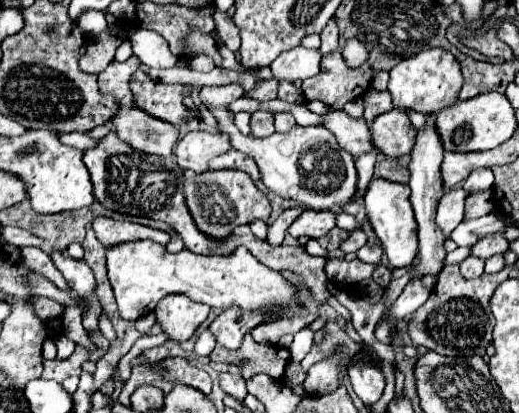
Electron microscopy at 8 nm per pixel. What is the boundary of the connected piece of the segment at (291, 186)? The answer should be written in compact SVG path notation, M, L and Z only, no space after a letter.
M231 83L225 87L203 87L199 93L199 99L219 121L221 133L231 135L233 147L255 159L267 189L271 189L273 193L281 197L295 199L315 211L331 209L333 203L347 203L355 195L355 189L357 189L355 159L337 145L335 137L325 127L295 125L291 131L273 133L267 139L245 137L235 127L233 115L225 109L231 101L239 99L241 95L243 95L243 87L239 83Z

